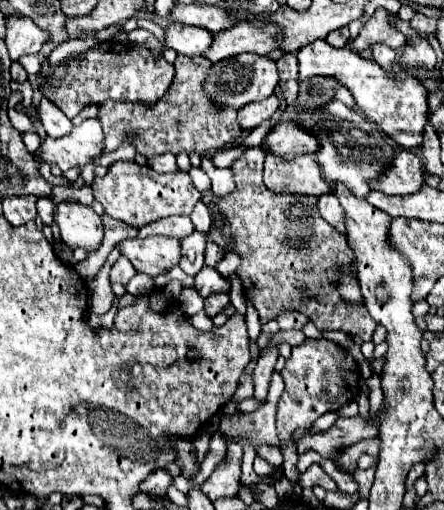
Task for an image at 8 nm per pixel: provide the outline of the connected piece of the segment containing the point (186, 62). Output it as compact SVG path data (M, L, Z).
M178 55L174 61L174 81L170 89L164 93L162 101L154 105L154 109L142 109L142 105L126 105L118 101L104 101L98 107L98 121L104 131L104 151L116 151L124 139L131 138L136 151L144 153L148 159L160 153L180 153L180 151L196 151L200 155L214 155L216 151L228 147L242 135L238 127L235 109L215 107L206 101L206 93L202 93L202 81L210 69L210 61L206 57L186 57Z

